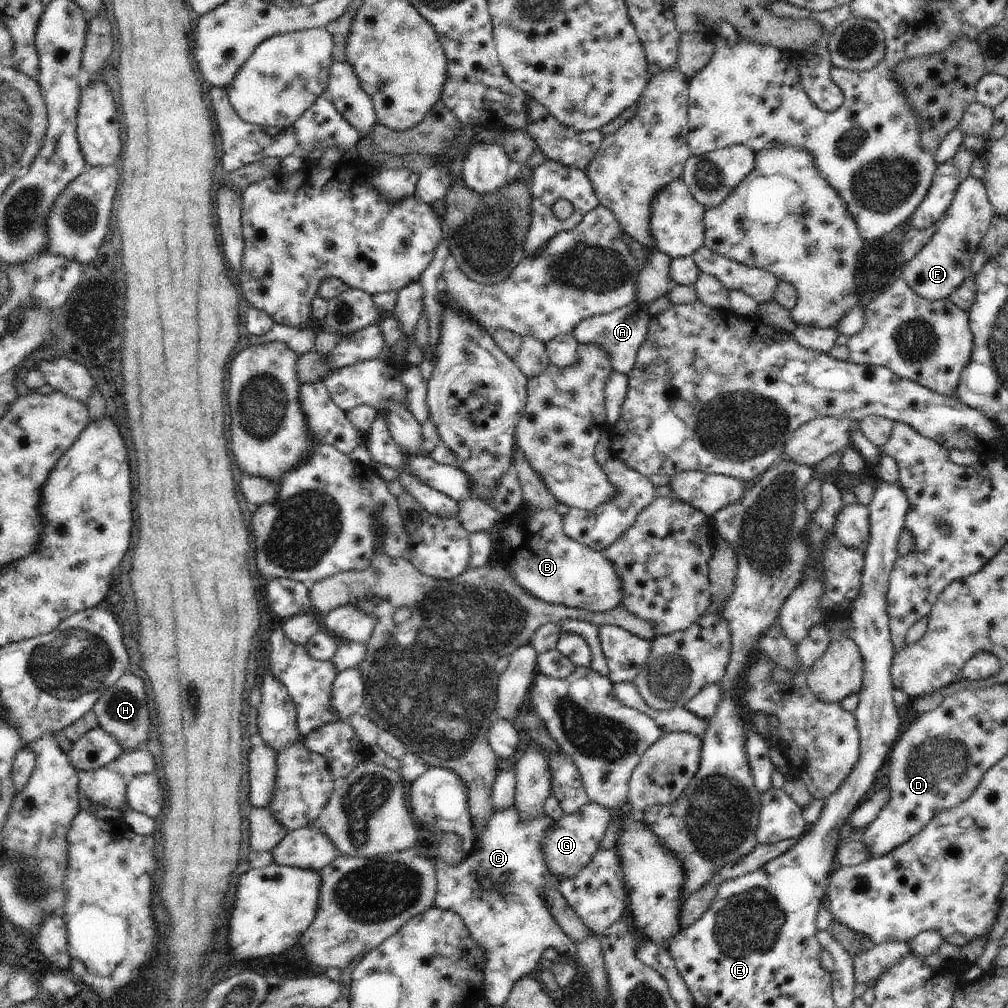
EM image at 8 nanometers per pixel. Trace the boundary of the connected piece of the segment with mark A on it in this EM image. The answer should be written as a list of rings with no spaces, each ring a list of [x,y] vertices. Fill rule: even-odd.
[[[634,299],[630,304],[615,311],[594,315],[581,320],[571,333],[579,343],[590,343],[603,348],[609,354],[613,370],[630,375],[638,351],[647,337],[647,328],[650,319],[651,316],[648,308],[642,306]]]

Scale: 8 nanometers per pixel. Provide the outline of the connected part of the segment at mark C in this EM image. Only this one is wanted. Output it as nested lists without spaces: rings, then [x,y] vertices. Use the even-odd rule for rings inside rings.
[[[516,807],[494,812],[482,833],[477,833],[468,844],[468,855],[462,863],[455,867],[435,858],[437,874],[436,906],[457,912],[466,923],[471,938],[485,952],[483,968],[482,995],[486,997],[490,1007],[502,1007],[514,988],[516,981],[539,967],[538,960],[547,948],[555,948],[559,958],[572,959],[577,954],[577,944],[552,918],[549,908],[543,899],[543,892],[558,888],[559,880],[548,870],[544,860],[542,840],[547,828],[553,825],[553,818],[546,814],[531,821],[520,820]]]

